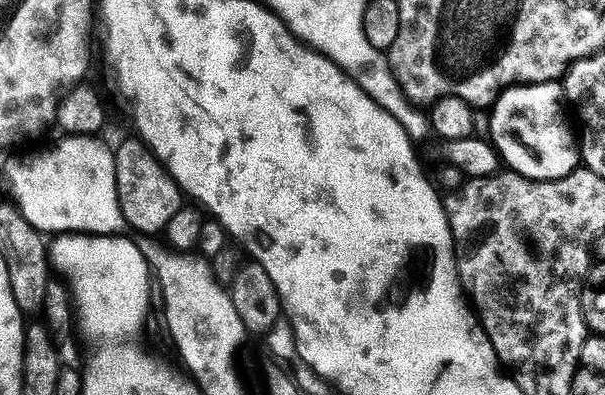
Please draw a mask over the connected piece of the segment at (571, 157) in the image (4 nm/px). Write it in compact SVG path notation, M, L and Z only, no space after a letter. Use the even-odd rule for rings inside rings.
M556 81L544 84L516 84L499 93L490 105L489 139L499 151L499 159L510 171L530 180L556 180L569 174L580 163L577 136L563 121L563 89Z

